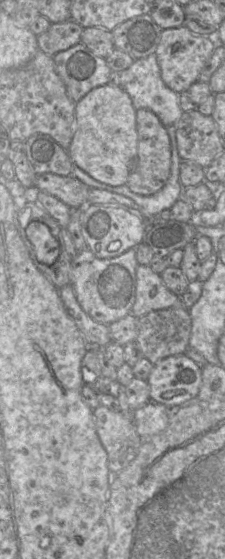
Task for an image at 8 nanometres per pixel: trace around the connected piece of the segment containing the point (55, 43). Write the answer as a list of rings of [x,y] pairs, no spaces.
[[[73,20],[53,23],[49,29],[37,36],[39,50],[54,56],[81,42],[83,27]]]

